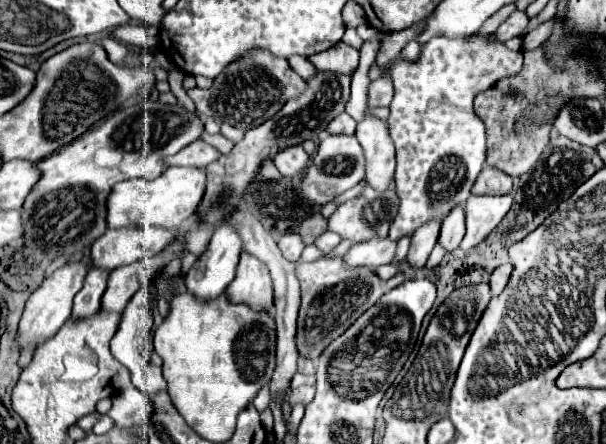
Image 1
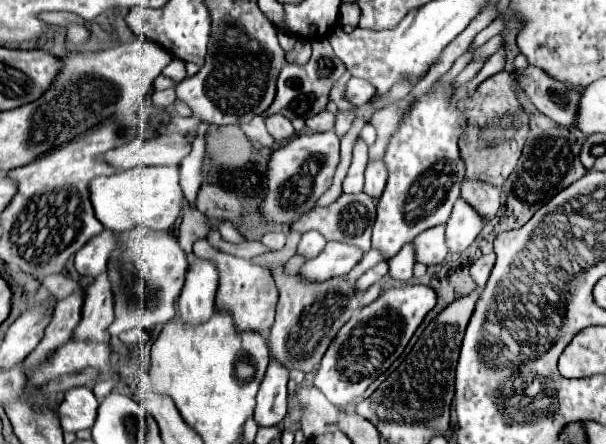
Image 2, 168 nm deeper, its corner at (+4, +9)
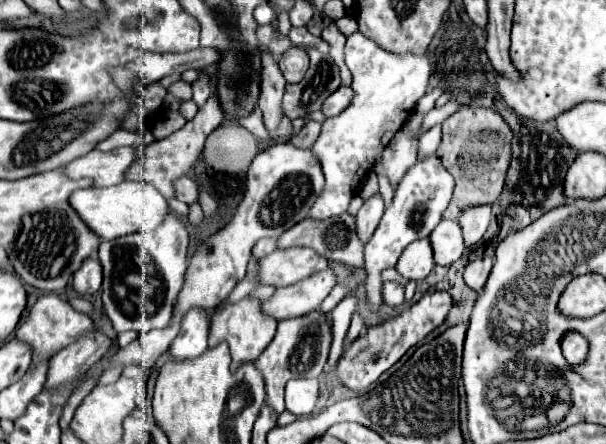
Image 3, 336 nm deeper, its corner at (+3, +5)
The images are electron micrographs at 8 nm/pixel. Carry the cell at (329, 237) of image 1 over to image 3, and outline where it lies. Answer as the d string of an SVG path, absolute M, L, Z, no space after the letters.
M295 246L275 250L261 260L259 282L281 288L295 284L297 280L303 280L305 276L311 276L325 266L329 266L329 260L325 260L325 256L317 254L313 248Z

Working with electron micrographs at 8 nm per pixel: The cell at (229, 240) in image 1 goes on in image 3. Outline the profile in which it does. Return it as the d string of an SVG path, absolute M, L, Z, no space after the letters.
M189 308L181 320L181 330L171 344L173 358L193 358L207 350L209 314L205 308Z

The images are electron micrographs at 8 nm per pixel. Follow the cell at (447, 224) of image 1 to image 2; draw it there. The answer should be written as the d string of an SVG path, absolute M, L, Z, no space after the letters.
M444 224L428 228L412 240L416 262L426 264L426 266L434 266L434 264L440 264L446 258L448 250L446 250L446 244L444 244L444 228L446 228Z

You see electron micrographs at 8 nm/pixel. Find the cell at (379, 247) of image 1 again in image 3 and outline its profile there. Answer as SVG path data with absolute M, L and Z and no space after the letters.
M333 268L311 274L293 286L277 288L275 294L263 302L263 308L275 320L285 320L293 316L305 316L321 306L331 288L335 286L337 274Z

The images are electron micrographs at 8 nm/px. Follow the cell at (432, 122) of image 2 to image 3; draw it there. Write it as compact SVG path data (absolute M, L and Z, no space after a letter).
M437 152L417 160L407 174L401 178L401 182L395 186L395 196L391 206L385 210L377 230L373 232L371 240L365 246L365 264L367 264L367 294L371 300L371 310L377 312L381 302L381 276L379 272L385 268L391 268L397 264L401 252L419 238L429 236L435 226L441 222L445 208L449 206L449 200L453 196L453 176L445 170L441 158Z

